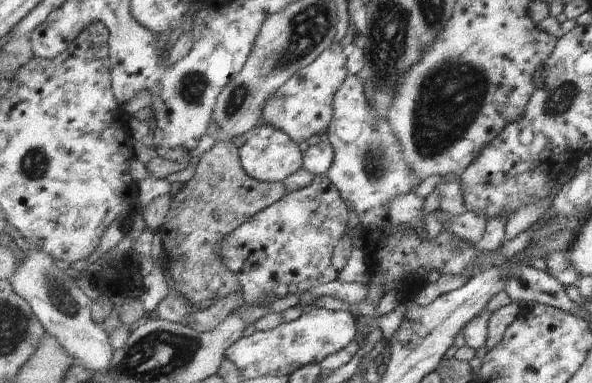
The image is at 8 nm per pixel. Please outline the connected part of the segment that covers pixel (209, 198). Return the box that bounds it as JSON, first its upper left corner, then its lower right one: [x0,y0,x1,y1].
[158,141,288,306]

